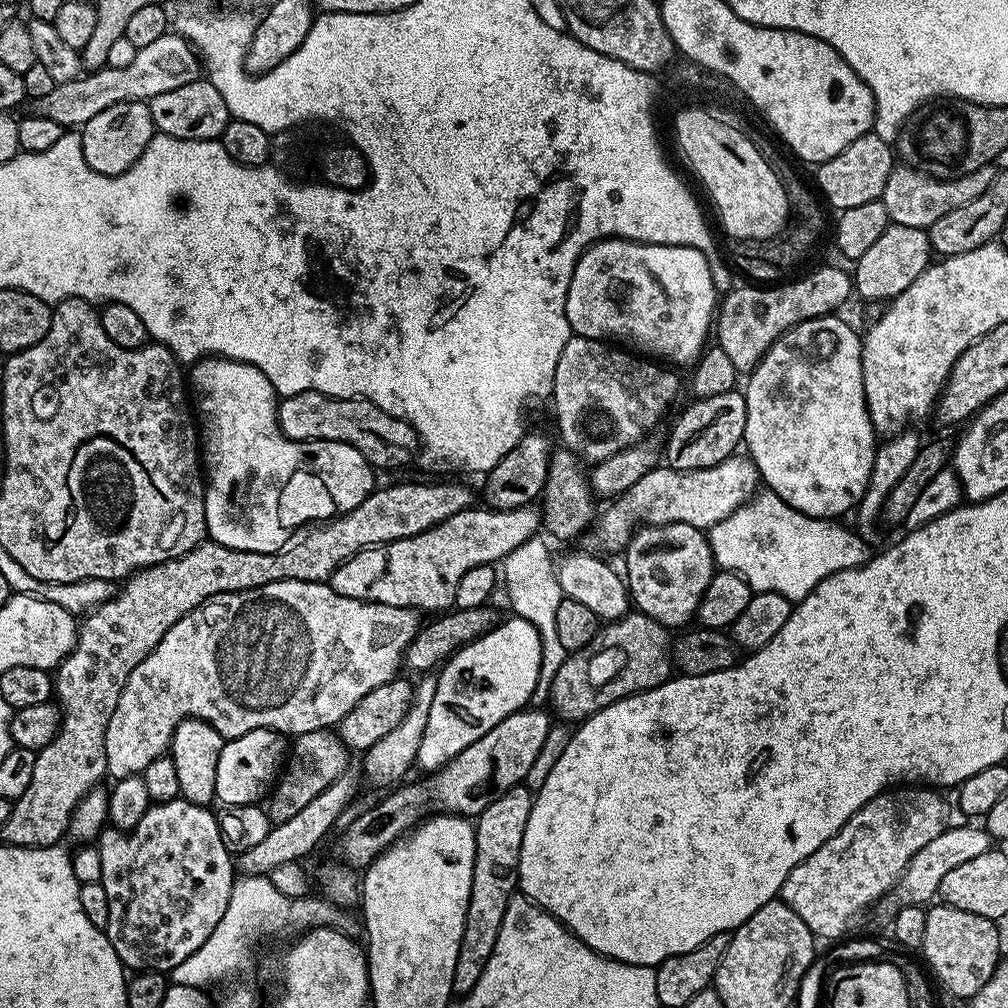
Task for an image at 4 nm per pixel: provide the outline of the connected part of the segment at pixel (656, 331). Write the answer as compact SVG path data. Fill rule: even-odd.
M613 238L589 246L574 266L570 290L566 294L566 318L577 336L615 342L644 358L655 358L669 365L688 366L706 347L704 339L707 336L709 339L717 304L714 278L702 250L694 250L690 246L640 244L636 240Z

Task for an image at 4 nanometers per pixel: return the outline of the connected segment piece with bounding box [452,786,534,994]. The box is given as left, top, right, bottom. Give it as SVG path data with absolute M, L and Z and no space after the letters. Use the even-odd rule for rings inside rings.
M517 786L506 790L506 794L494 798L494 802L490 802L490 806L475 817L474 874L470 902L466 906L466 926L462 930L462 946L454 966L453 993L463 994L474 990L474 982L482 978L482 970L486 970L486 962L490 962L490 954L494 954L494 942L498 942L498 930L502 930L502 918L506 918L508 903L517 891L522 834L526 834L526 818L530 818L534 799L533 793L526 789Z

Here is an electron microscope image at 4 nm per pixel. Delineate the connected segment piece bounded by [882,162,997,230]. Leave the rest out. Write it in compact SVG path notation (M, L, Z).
M900 162L895 165L886 181L884 195L882 197L886 206L886 214L891 223L898 226L914 226L927 229L938 218L950 214L950 210L958 210L958 206L966 206L966 202L974 202L994 182L997 169L992 164L982 166L965 176L959 176L953 180L940 180L936 176L927 176L925 172L919 172L916 168Z

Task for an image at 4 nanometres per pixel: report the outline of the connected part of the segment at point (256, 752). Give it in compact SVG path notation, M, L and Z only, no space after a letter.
M271 728L250 730L241 736L231 737L218 758L216 800L221 805L254 804L263 801L281 775L282 765L286 760L284 740L281 733L274 732Z

